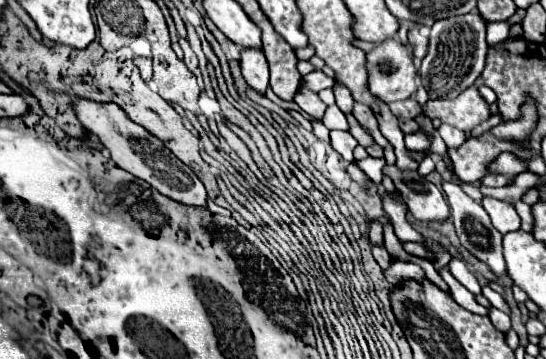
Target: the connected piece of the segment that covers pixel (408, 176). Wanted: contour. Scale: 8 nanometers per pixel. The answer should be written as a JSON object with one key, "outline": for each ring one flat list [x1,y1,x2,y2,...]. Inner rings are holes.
{"outline":[[385,164,383,174,389,176,395,188,401,192,409,212,421,222,443,222,449,218,449,204,441,190,419,176,415,170,401,170,397,164]]}

